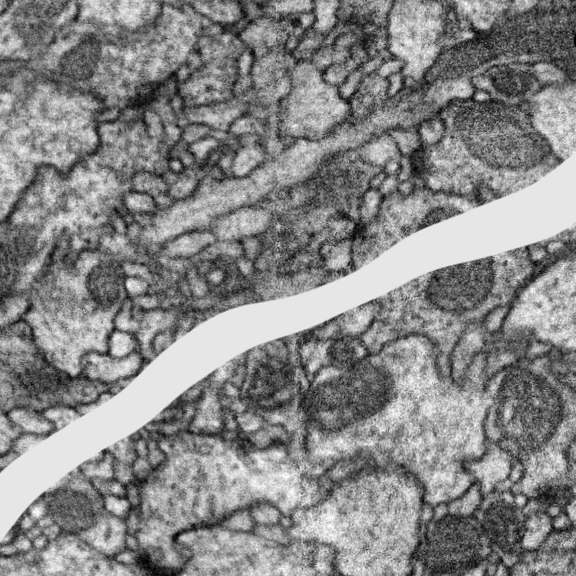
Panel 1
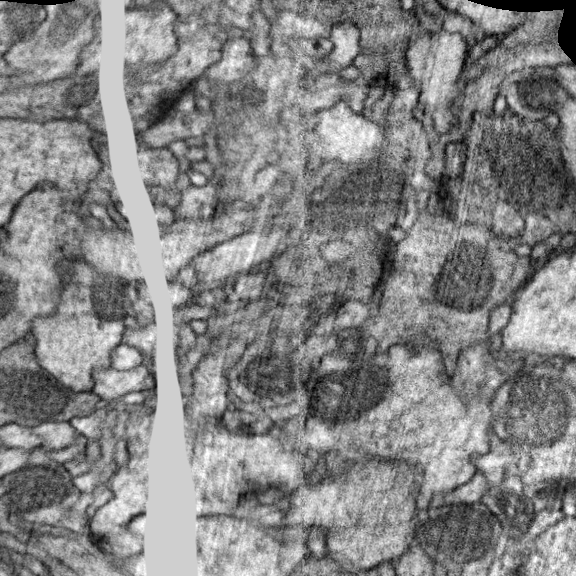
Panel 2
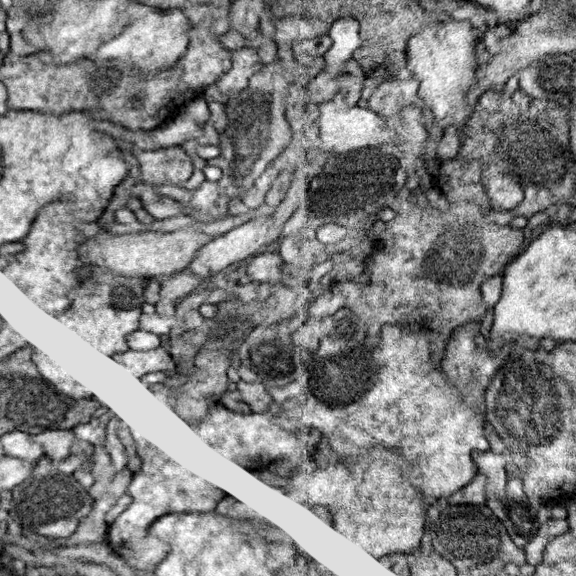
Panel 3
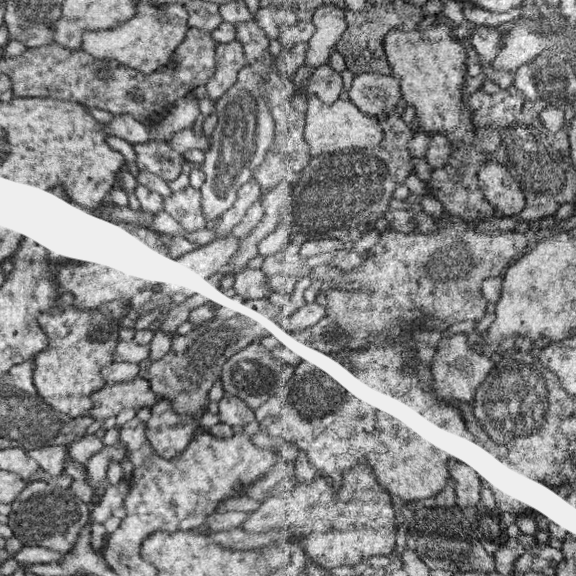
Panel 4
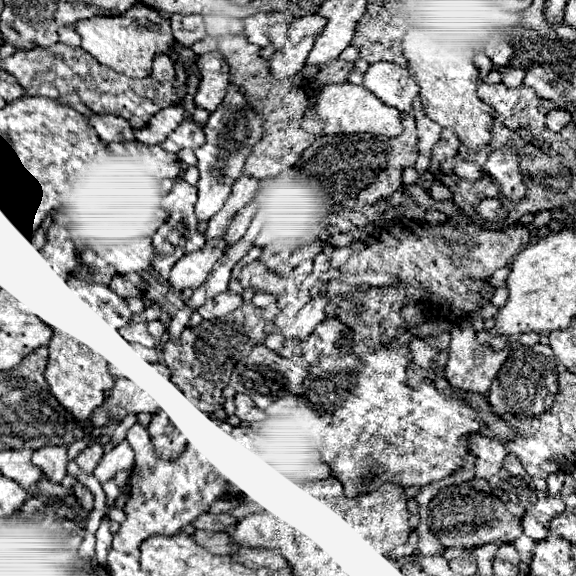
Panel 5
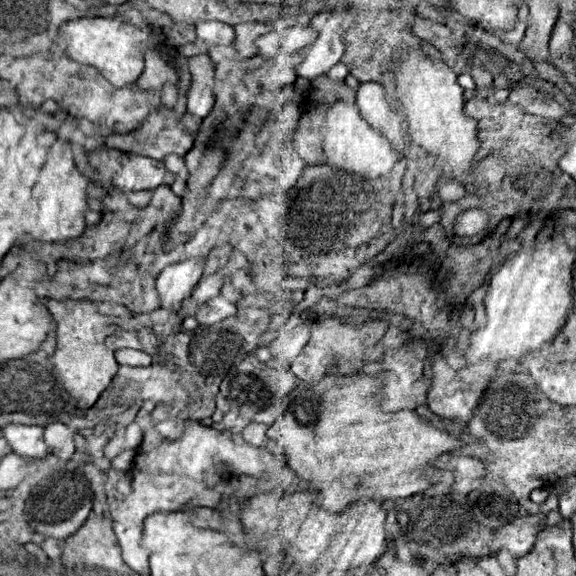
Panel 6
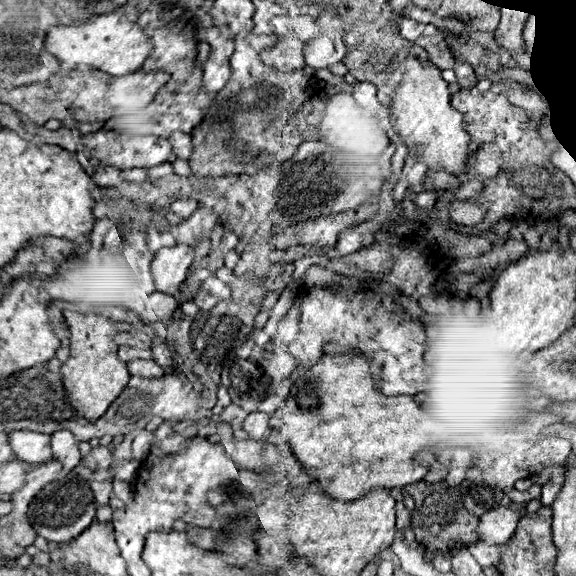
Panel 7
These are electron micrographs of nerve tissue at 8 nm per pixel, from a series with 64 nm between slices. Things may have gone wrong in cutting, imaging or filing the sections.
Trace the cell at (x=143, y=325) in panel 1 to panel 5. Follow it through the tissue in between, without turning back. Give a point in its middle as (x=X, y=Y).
(x=138, y=332)

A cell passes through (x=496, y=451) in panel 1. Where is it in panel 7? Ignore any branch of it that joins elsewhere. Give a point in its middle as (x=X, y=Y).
(x=457, y=460)

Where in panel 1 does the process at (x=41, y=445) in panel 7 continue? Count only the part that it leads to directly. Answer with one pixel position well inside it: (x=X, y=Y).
(x=33, y=423)

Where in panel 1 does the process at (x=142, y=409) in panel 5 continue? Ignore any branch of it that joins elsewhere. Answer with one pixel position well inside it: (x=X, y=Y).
(x=103, y=367)

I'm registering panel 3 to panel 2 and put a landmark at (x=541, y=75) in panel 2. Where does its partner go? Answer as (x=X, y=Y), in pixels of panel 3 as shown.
(x=555, y=61)

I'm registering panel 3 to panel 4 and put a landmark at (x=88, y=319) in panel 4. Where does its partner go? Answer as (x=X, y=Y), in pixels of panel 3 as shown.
(x=109, y=290)

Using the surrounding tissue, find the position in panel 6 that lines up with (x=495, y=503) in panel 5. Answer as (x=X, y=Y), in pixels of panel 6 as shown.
(x=476, y=516)

